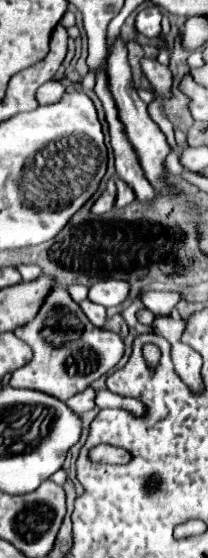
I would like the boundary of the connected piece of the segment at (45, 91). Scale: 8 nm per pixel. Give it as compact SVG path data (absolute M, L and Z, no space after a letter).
M50 80L50 82L42 84L42 86L36 90L36 100L38 100L40 106L44 106L44 104L52 104L52 102L60 100L64 92L66 92L66 86L64 86L62 82L58 82L58 80Z

